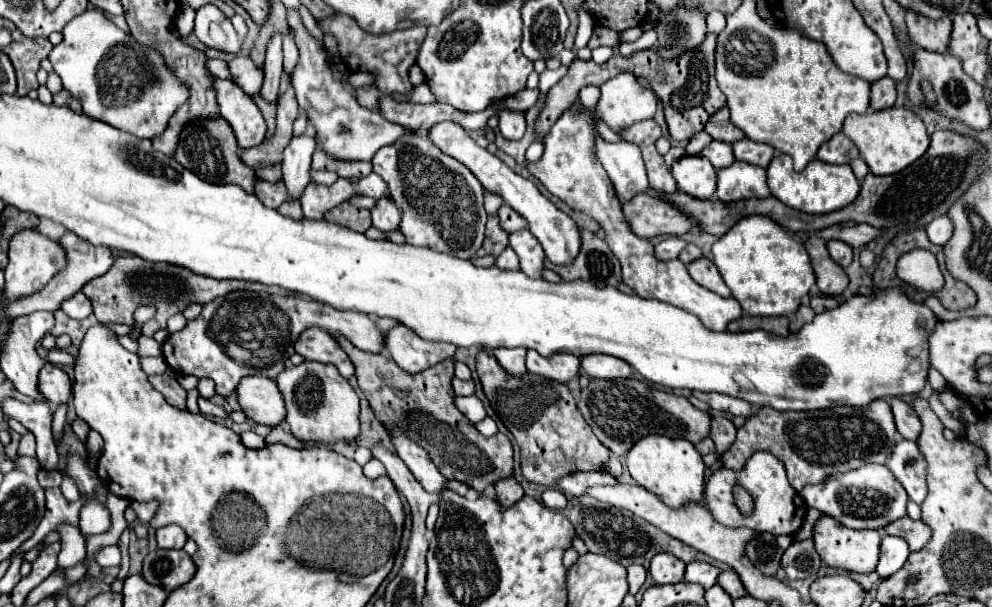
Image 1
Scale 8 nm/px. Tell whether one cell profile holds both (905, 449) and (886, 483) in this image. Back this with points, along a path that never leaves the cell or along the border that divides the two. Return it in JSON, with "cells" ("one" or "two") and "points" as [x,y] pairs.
{"cells":"two","points":[[887,465],[896,477],[896,480],[902,484],[904,490],[908,493],[909,501]]}

